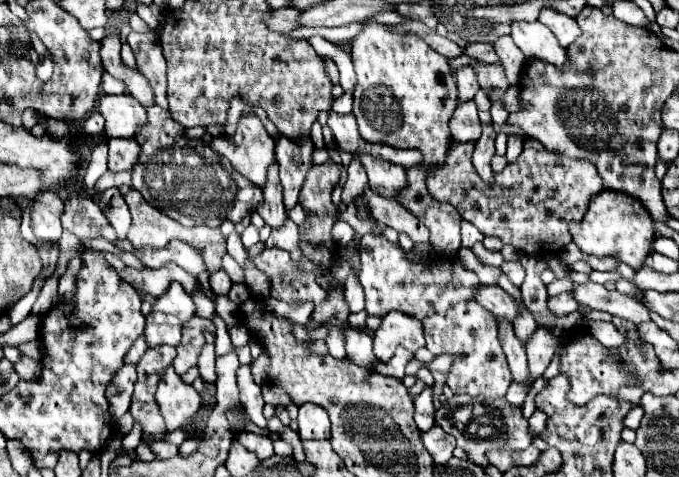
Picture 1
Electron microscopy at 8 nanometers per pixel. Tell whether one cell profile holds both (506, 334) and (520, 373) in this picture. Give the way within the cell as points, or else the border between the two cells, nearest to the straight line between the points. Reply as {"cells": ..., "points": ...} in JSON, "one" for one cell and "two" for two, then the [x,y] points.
{"cells":"one","points":[[520,359]]}

